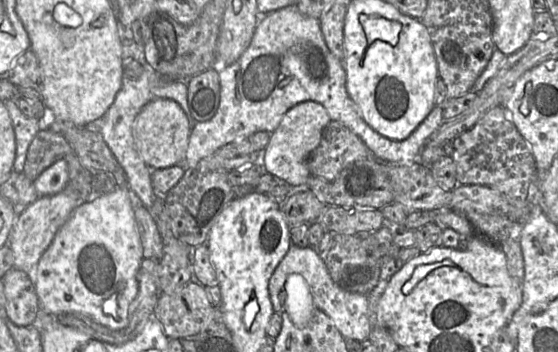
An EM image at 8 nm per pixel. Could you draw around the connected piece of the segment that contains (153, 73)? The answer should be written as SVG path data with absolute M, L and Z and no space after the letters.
M147 61L141 65L144 68L143 73L137 79L126 79L123 74L121 89L118 91L112 105L101 117L100 133L112 154L124 169L130 190L138 196L143 206L151 212L157 197L151 182L152 170L145 164L136 149L132 135L133 122L141 109L156 98L174 100L184 112L190 112L190 109L188 106L188 81L169 79L156 71Z

